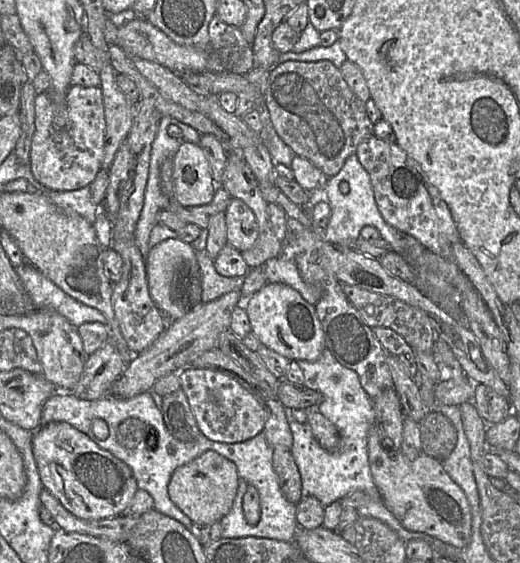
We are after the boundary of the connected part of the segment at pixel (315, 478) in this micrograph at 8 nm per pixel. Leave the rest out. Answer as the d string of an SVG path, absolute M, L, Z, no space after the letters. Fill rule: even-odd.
M318 405L306 409L310 412L319 412L334 424L341 437L341 448L332 453L324 450L312 435L307 421L298 423L291 419L288 420L293 439L291 453L301 476L301 498L313 496L323 507L327 507L355 491L363 491L369 494L372 500L366 506L357 508L360 516L372 517L384 522L395 530L406 542L421 538L428 539L432 544L432 539L436 538L432 538L424 533L412 532L405 529L382 502L380 493L372 478L367 447L365 445L365 431L362 429L362 426L355 424L354 419L350 417L345 418L345 416L339 416L341 414L335 412L338 410L333 410L333 407L330 406Z

